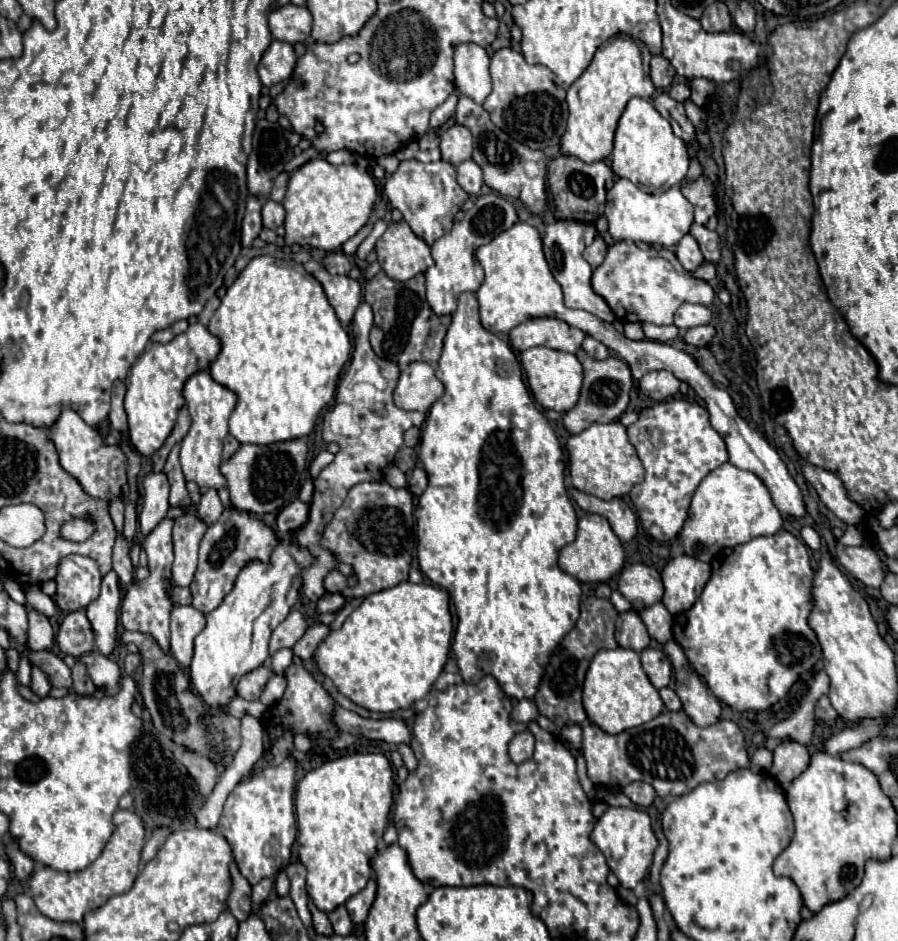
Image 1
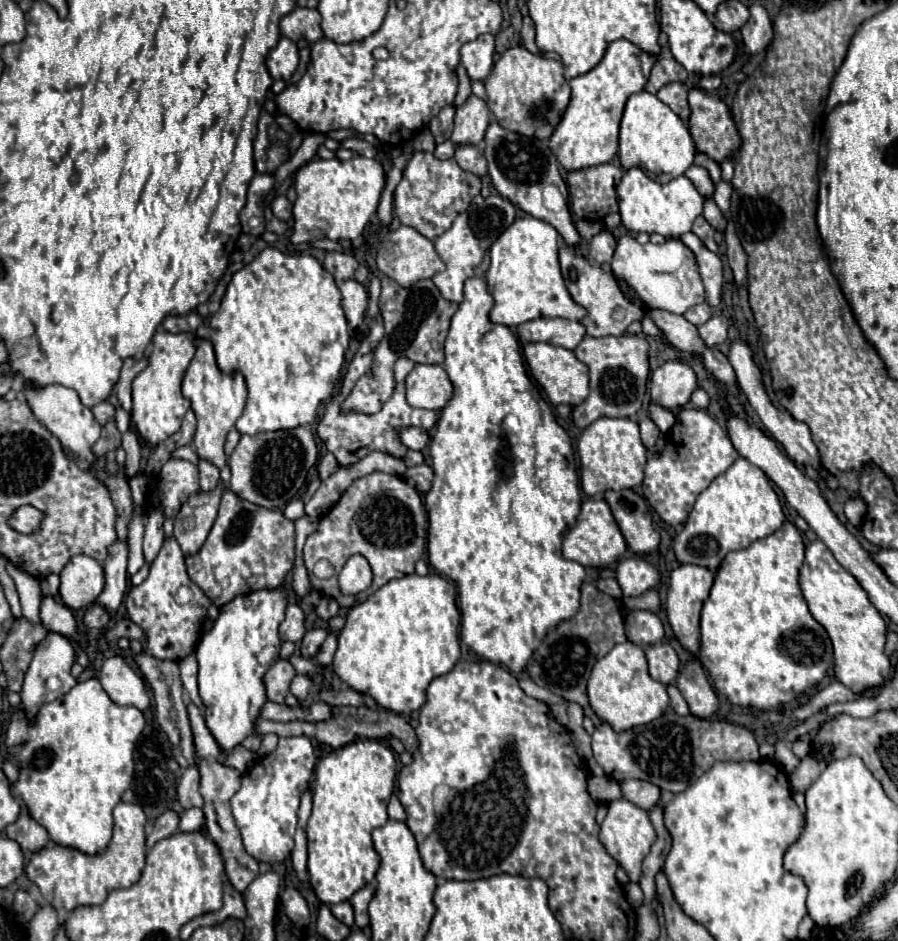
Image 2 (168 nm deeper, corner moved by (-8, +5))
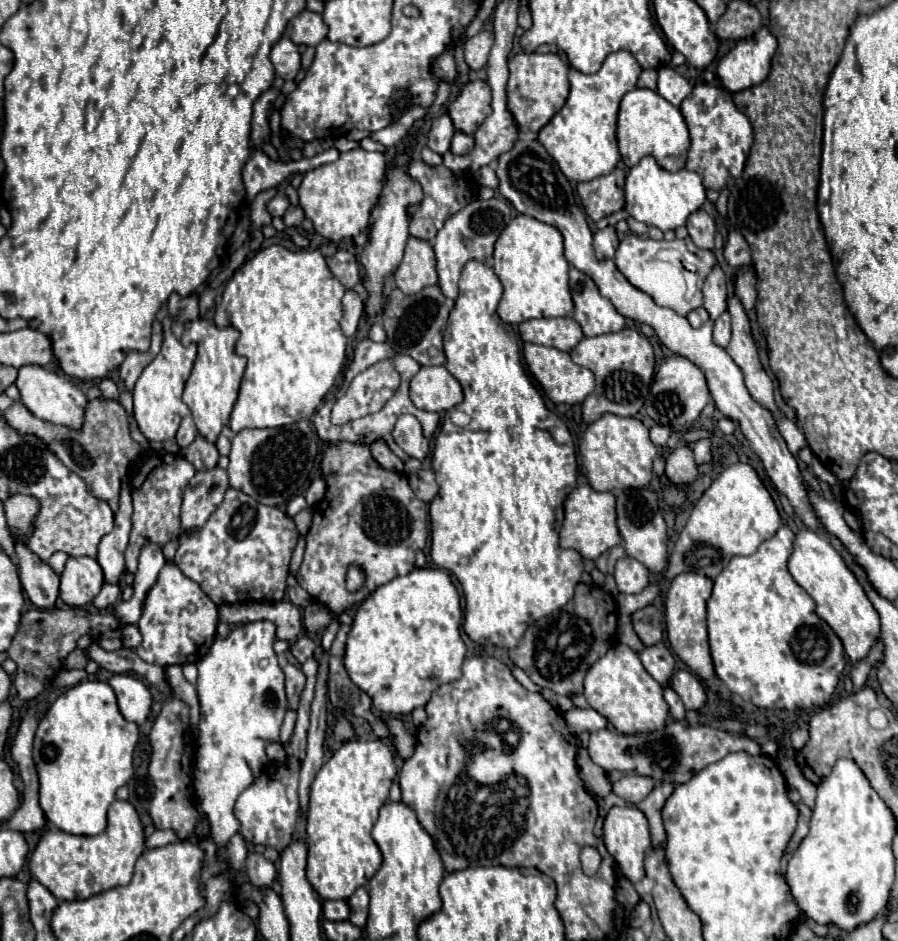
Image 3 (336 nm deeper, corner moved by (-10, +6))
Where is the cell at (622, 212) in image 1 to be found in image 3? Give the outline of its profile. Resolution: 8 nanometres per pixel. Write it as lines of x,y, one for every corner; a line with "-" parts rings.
645,156
637,166
633,166
625,178
625,210
629,216
663,232
685,226
687,218
697,212
705,200
705,188
697,172
667,172
659,168
651,156

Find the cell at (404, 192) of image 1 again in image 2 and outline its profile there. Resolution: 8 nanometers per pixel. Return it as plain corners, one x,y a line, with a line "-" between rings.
417,151
403,171
403,179
395,189
395,213
401,225
409,225
427,239
437,239
445,233
453,219
467,211
471,199
481,191
477,175
463,171
455,159
441,161
433,153

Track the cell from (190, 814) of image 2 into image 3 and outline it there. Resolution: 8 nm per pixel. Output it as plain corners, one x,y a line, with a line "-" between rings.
155,830
149,838
147,838
147,846
149,848
159,848
163,844
171,844
177,840
177,832
175,830

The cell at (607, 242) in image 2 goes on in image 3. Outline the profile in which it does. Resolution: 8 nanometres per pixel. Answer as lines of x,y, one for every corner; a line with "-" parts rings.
607,226
607,228
595,232
593,248
595,248
595,254
599,258
613,258
617,246
619,246
619,238
617,238
613,226

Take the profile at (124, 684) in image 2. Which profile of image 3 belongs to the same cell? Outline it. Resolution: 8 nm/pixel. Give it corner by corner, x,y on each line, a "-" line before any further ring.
113,674
109,684
117,694
121,714
131,722
143,724
151,712
151,692
145,682
132,674

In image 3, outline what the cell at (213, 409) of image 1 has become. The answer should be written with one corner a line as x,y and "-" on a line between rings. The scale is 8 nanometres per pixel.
193,320
185,324
185,332
181,336
183,344
197,344
197,358
195,358
195,366
191,370
191,376
185,384
185,392
183,392
183,402
189,406
197,430
199,434
209,440
211,444
215,444
215,440
219,438
223,426
229,424
233,406
237,402
237,394
239,394
239,384
245,372
245,362
241,356
235,354
235,340
237,340
235,328
223,328
219,330
215,324
207,322
207,320

